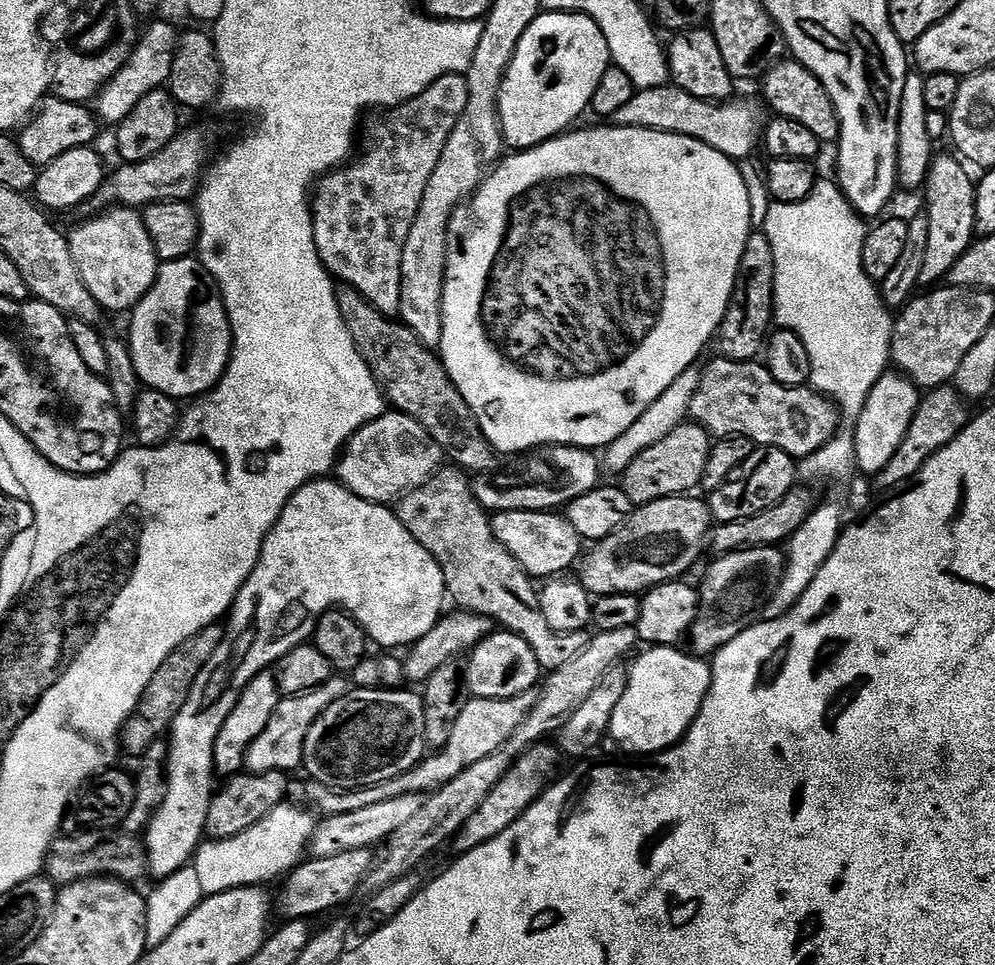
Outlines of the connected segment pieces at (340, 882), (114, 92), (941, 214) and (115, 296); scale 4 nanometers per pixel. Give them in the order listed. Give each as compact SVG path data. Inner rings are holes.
M373 849L350 850L346 854L334 854L334 858L308 858L292 869L283 881L284 889L278 896L278 912L288 920L308 920L323 912L335 913L343 909L348 899L361 891L364 879L374 867Z
M164 20L150 25L145 32L143 29L139 33L136 49L130 54L126 66L122 66L118 70L118 74L114 74L114 78L110 78L110 82L94 101L94 111L101 125L118 126L124 121L126 114L130 114L130 110L134 110L134 106L138 106L138 102L142 102L142 98L146 98L146 94L167 85L176 53L177 39L178 31L176 32L175 26L167 24Z
M937 155L933 159L926 187L922 192L925 202L928 203L926 254L922 254L920 274L920 284L924 286L939 285L950 274L954 262L958 262L958 258L966 254L966 250L974 243L974 237L977 235L976 184L968 177L969 169L955 155L952 156Z
M113 206L88 219L92 220L78 225L68 236L74 266L78 266L86 290L90 290L105 313L127 313L140 303L156 281L158 261L154 242L150 242L141 213L135 208Z

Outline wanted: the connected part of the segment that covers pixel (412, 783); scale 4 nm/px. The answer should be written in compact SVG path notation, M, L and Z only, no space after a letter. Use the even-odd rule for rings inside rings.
M535 691L523 692L514 698L470 698L462 706L462 714L450 733L450 742L446 746L435 749L431 754L425 755L410 770L398 774L381 784L369 788L359 788L353 792L338 792L334 788L322 786L316 780L308 780L304 788L305 805L311 806L321 817L350 814L350 810L362 810L366 806L375 806L378 802L390 802L390 798L402 798L406 794L430 794L441 788L446 782L458 778L462 770L474 766L474 762L482 762L489 754L494 754L507 742L526 722L526 714L534 710L537 693Z

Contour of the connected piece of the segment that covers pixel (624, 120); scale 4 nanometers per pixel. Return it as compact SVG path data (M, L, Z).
M675 86L663 88L641 88L618 110L618 114L610 117L611 123L618 128L645 128L669 132L679 136L689 136L698 142L706 142L714 150L726 154L734 161L747 160L758 148L762 140L761 105L752 100L733 98L723 102L699 100L686 90Z

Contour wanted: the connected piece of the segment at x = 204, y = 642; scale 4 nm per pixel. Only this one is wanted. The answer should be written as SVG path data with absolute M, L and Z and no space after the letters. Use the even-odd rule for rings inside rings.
M219 623L211 624L208 628L203 628L198 635L191 636L189 640L182 642L178 650L174 650L174 654L166 658L166 662L142 694L140 705L134 710L128 723L124 725L122 748L125 753L128 751L133 758L143 756L151 744L157 743L171 729L174 718L182 710L194 686L194 680L198 678L198 674L202 674L202 666L210 662L214 650L218 650L223 637L224 628Z

